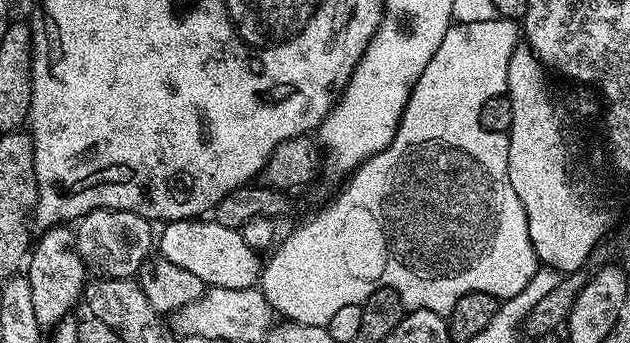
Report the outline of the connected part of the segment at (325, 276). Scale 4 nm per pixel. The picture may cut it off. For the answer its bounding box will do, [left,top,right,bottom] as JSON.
[260,16,540,327]

